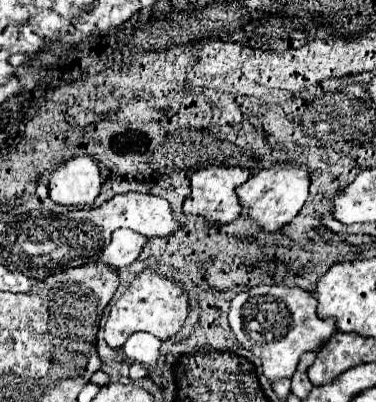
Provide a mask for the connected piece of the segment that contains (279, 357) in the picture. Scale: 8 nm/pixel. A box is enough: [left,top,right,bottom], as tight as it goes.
[228,286,336,382]

